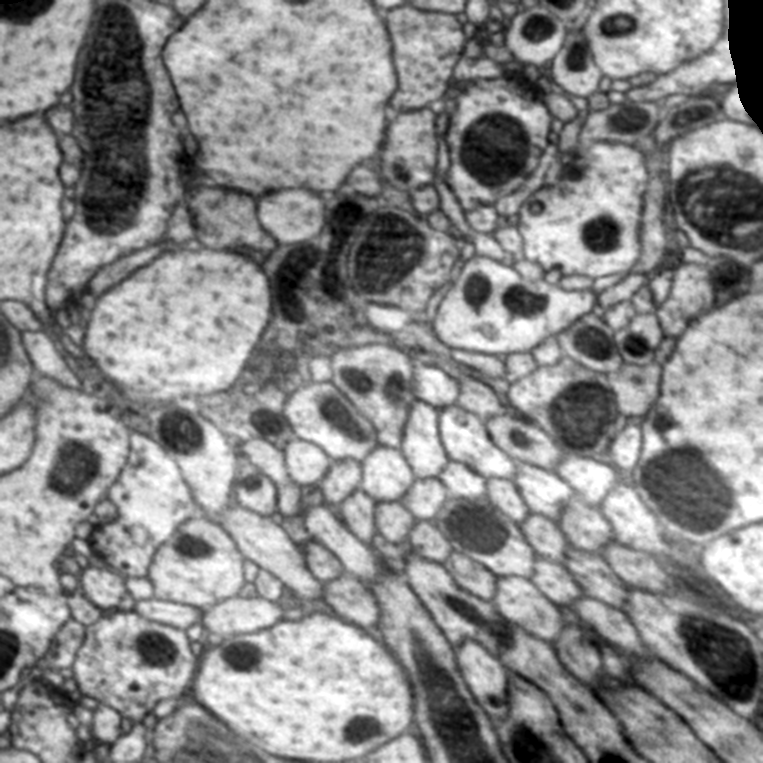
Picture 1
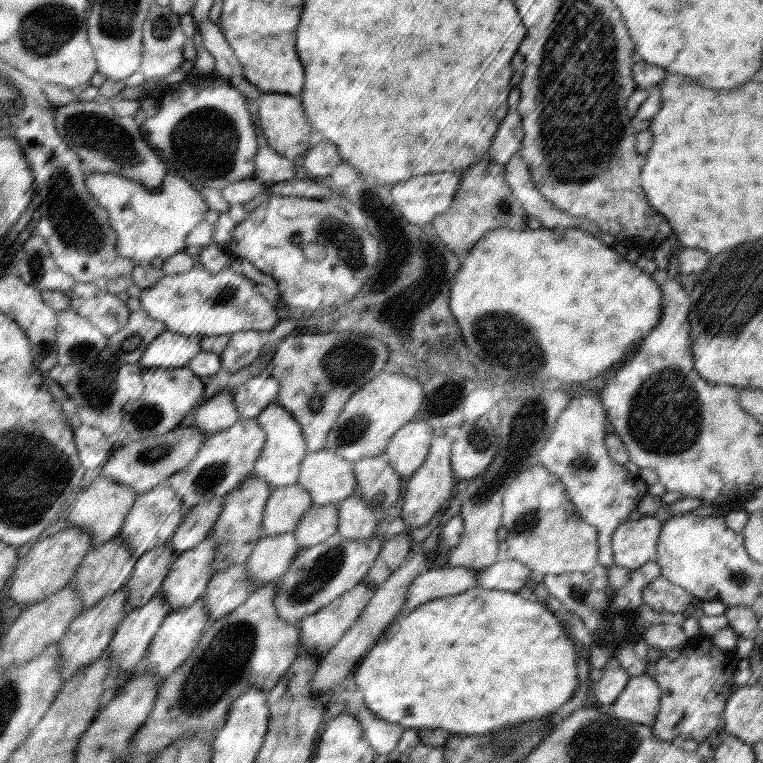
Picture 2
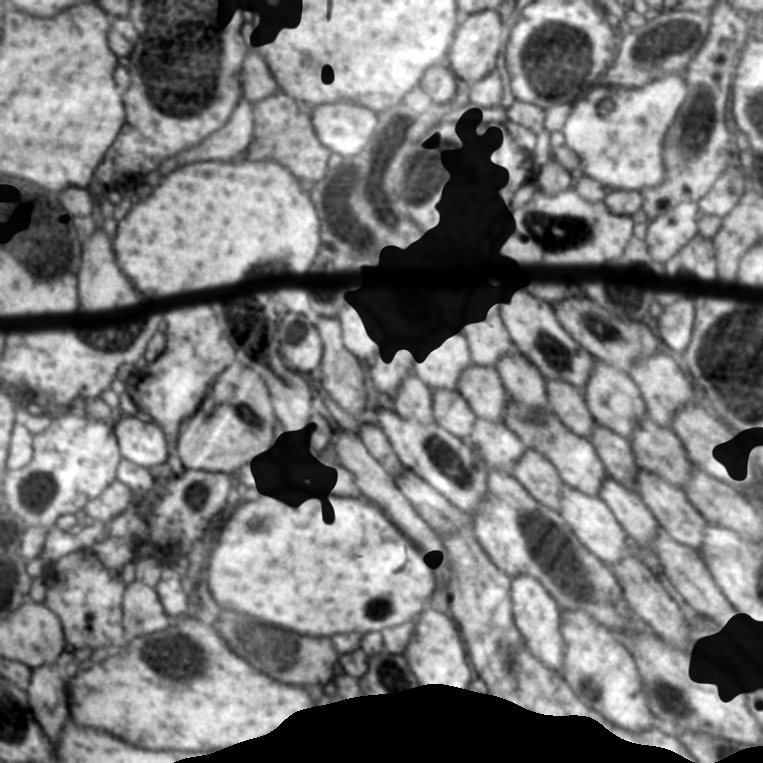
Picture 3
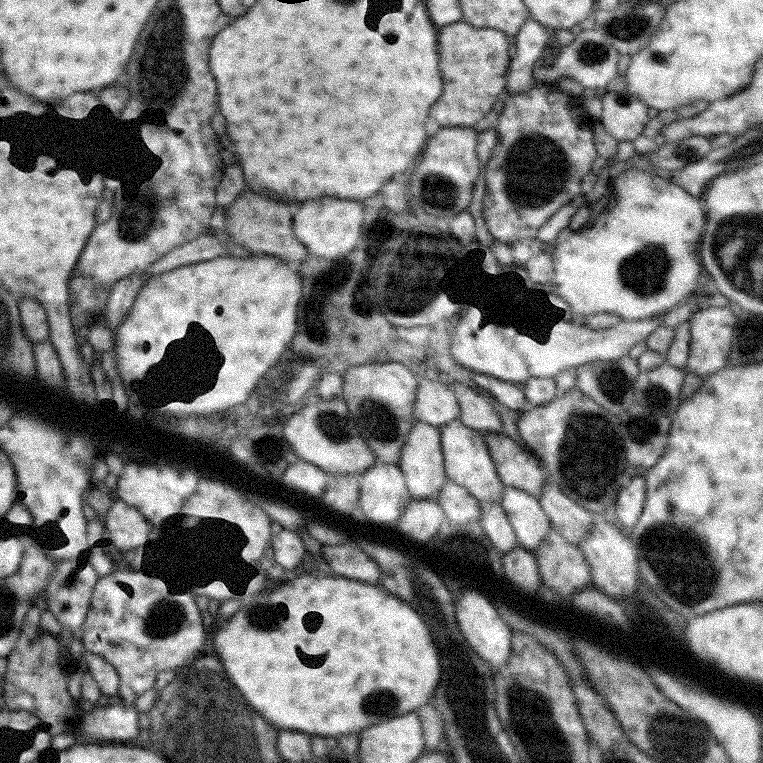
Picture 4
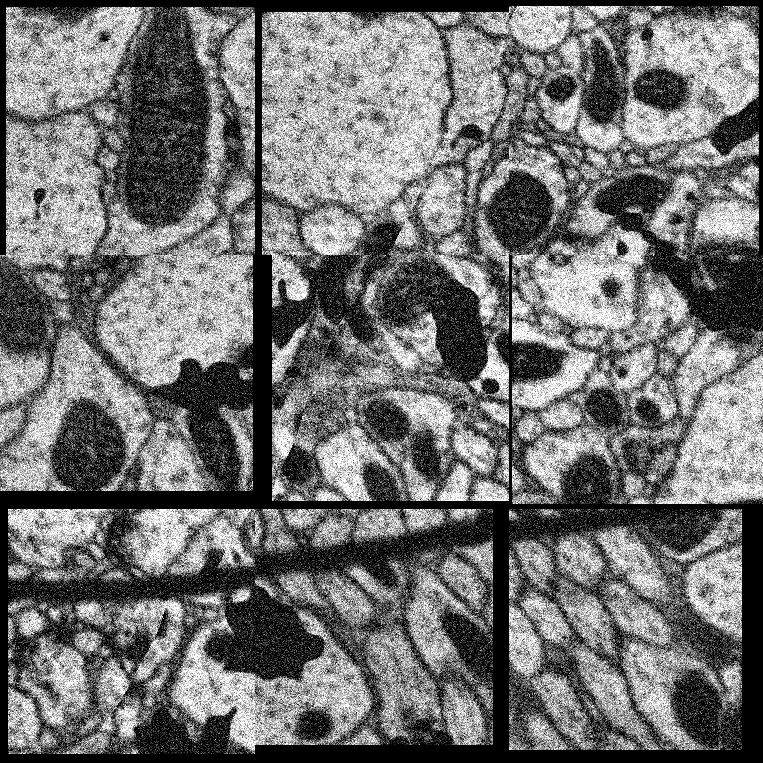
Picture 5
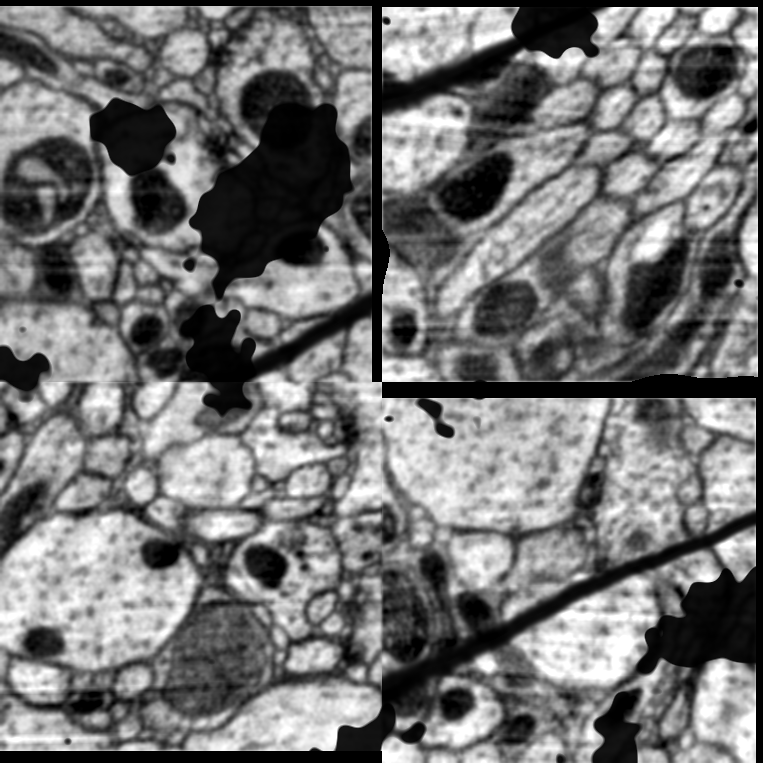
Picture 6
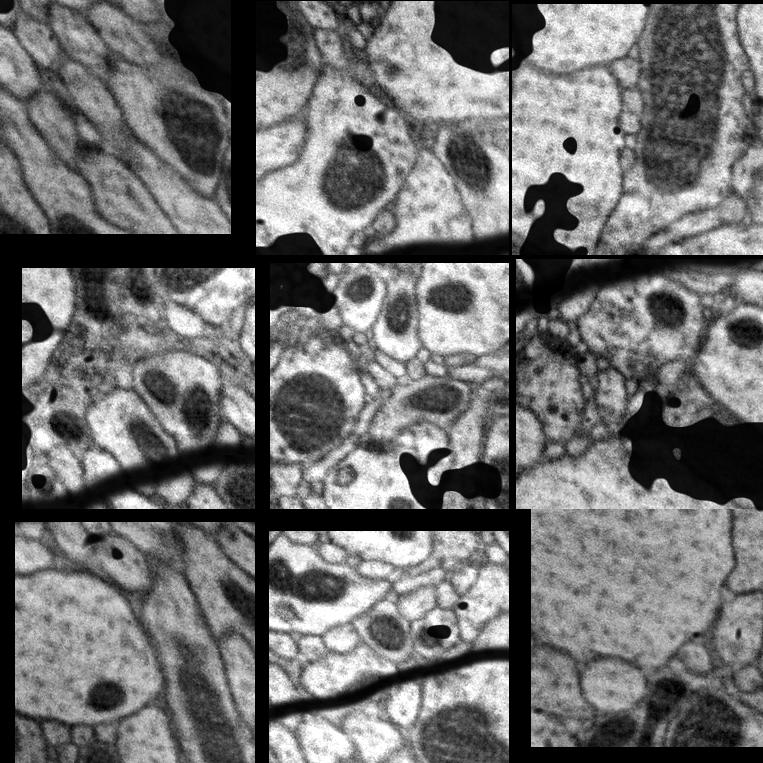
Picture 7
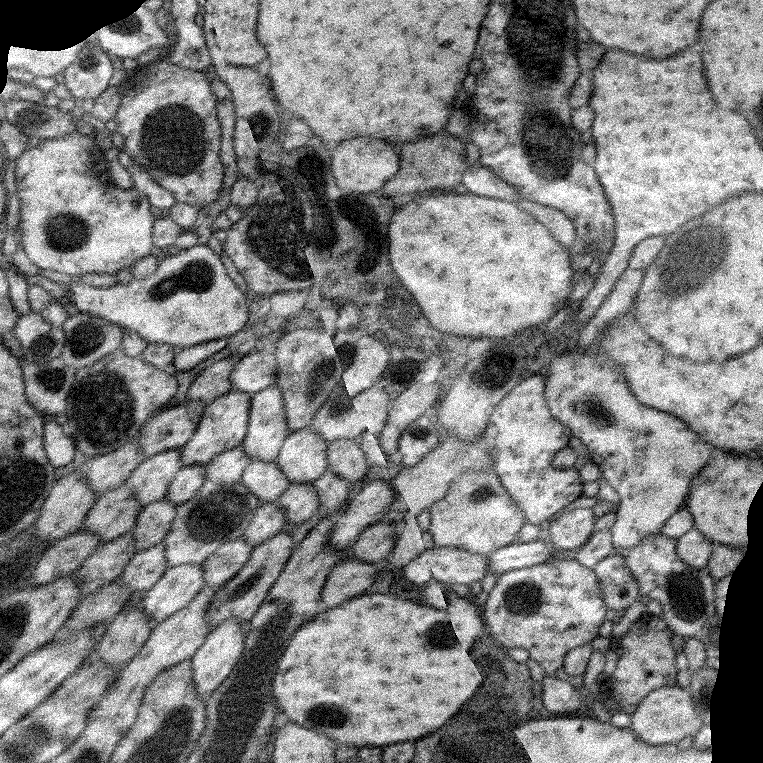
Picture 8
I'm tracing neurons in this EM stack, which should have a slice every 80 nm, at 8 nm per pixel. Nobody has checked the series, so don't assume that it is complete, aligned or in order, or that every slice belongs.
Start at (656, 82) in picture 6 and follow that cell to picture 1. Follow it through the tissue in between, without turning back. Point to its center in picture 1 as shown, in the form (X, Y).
(541, 534)

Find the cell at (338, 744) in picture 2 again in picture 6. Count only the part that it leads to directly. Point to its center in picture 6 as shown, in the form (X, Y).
(38, 683)

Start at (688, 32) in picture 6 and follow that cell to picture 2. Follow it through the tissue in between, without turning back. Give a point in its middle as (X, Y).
(199, 523)

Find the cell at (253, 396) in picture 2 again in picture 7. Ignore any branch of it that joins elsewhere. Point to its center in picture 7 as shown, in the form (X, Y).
(247, 415)

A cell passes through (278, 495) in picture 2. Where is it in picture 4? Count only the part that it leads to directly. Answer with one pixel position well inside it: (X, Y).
(419, 521)

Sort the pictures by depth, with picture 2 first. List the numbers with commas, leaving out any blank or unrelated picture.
2, 3, 5, 7, 1, 8, 4, 6

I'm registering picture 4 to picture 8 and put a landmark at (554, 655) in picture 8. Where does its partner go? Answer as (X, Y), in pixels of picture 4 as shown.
(132, 675)

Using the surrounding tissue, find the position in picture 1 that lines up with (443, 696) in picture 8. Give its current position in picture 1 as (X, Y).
(251, 715)

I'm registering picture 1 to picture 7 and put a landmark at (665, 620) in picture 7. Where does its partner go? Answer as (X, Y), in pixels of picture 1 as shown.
(335, 147)

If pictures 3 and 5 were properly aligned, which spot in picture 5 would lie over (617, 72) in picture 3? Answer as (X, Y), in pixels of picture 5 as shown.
(574, 226)

